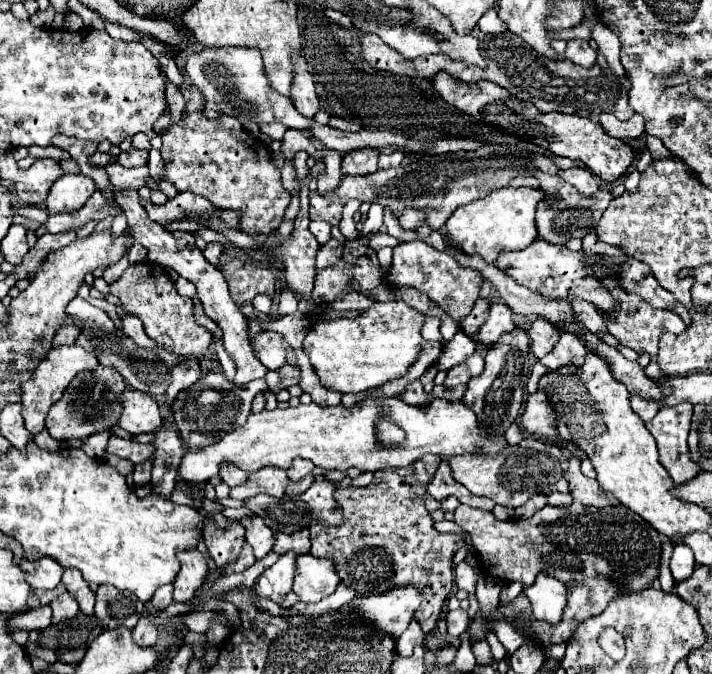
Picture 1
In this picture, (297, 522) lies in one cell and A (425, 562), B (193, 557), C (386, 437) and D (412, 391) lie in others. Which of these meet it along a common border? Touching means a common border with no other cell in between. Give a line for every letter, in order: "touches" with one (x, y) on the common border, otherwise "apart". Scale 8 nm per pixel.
A: touches (340, 512)
B: apart
C: apart
D: apart

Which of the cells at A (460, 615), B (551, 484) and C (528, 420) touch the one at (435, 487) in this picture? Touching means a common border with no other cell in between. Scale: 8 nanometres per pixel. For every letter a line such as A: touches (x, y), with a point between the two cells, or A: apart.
A: apart
B: touches (465, 486)
C: apart

